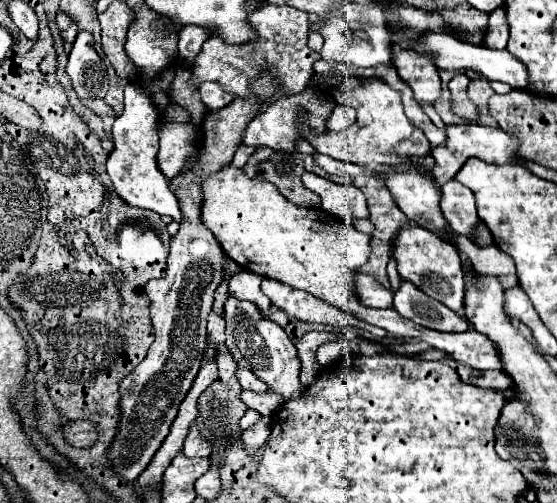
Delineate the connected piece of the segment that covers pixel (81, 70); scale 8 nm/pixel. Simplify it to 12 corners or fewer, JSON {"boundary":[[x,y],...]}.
{"boundary":[[79,31],[67,75],[81,99],[105,99],[107,65]]}

